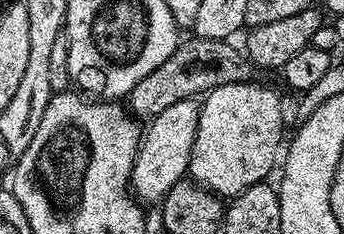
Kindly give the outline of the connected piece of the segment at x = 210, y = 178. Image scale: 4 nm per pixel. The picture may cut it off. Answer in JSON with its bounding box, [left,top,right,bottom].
[189,83,282,198]

